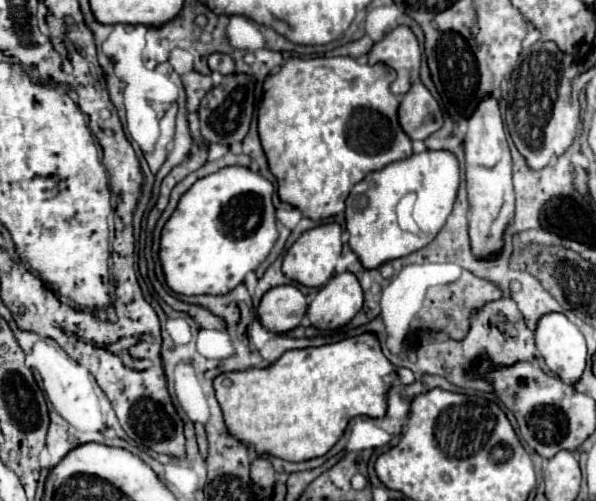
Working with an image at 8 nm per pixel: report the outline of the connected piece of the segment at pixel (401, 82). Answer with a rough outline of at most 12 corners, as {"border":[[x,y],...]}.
{"border":[[407,26],[369,50],[369,64],[397,72],[391,92],[405,94],[419,78],[421,50]]}

